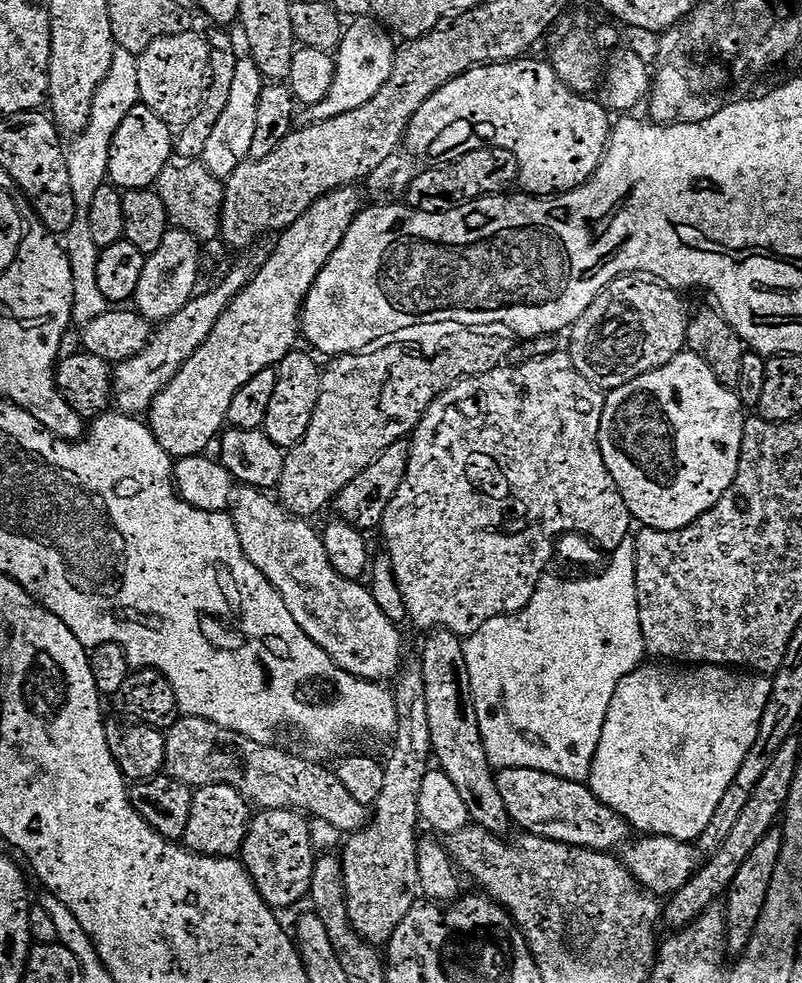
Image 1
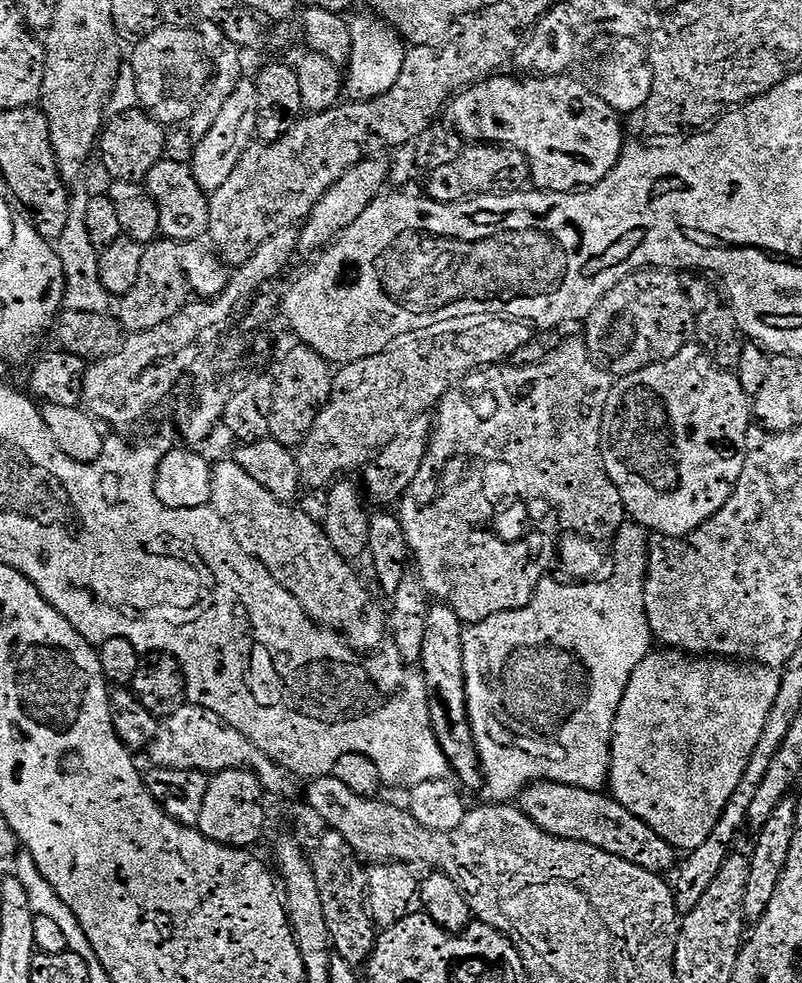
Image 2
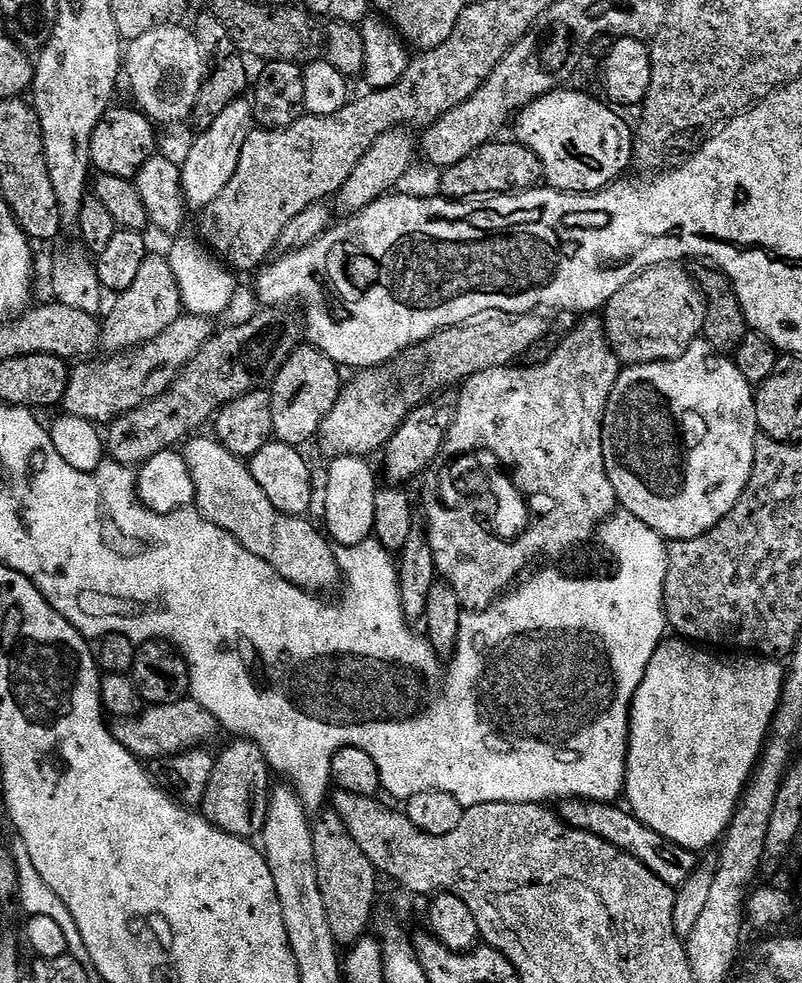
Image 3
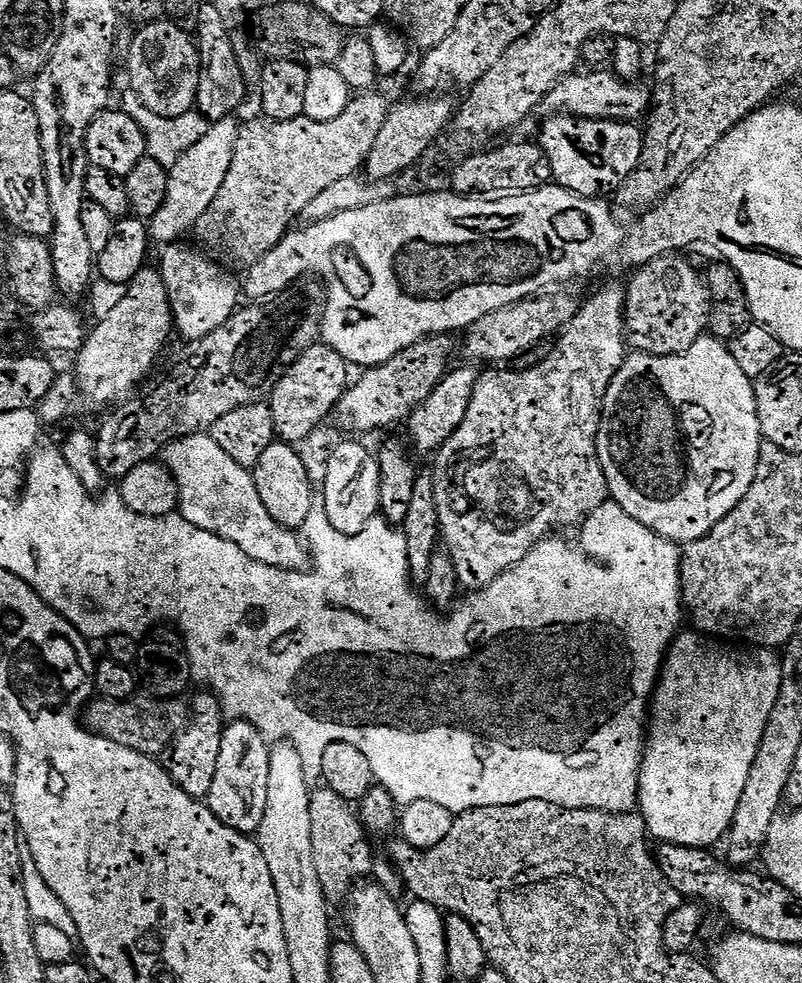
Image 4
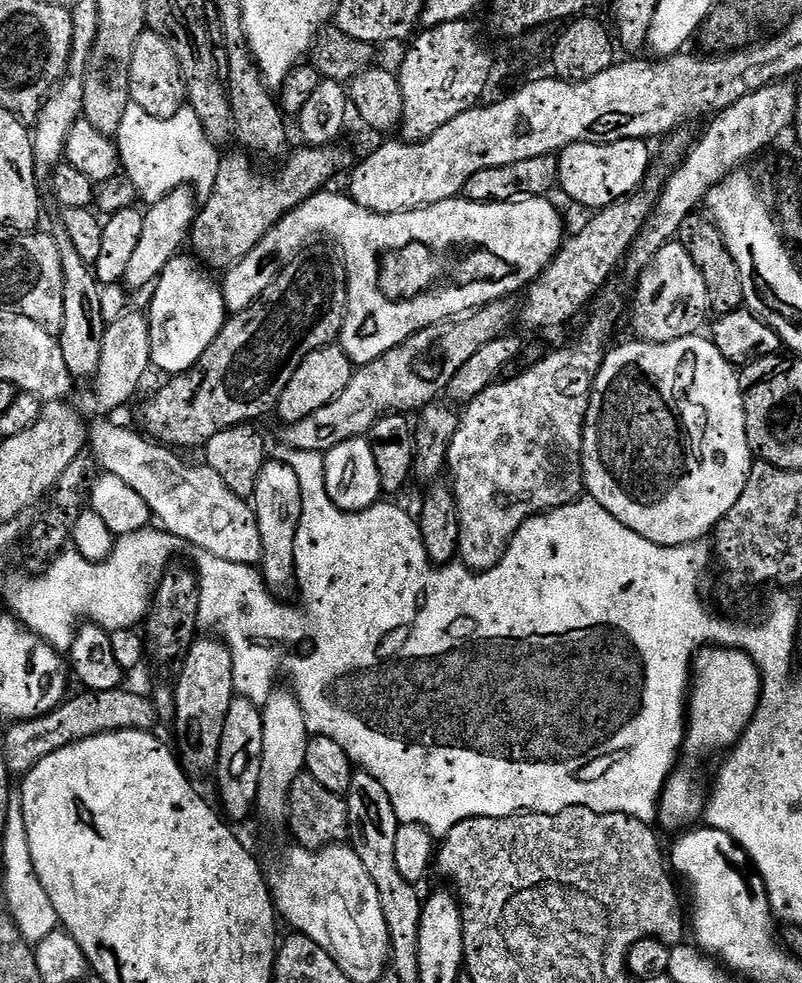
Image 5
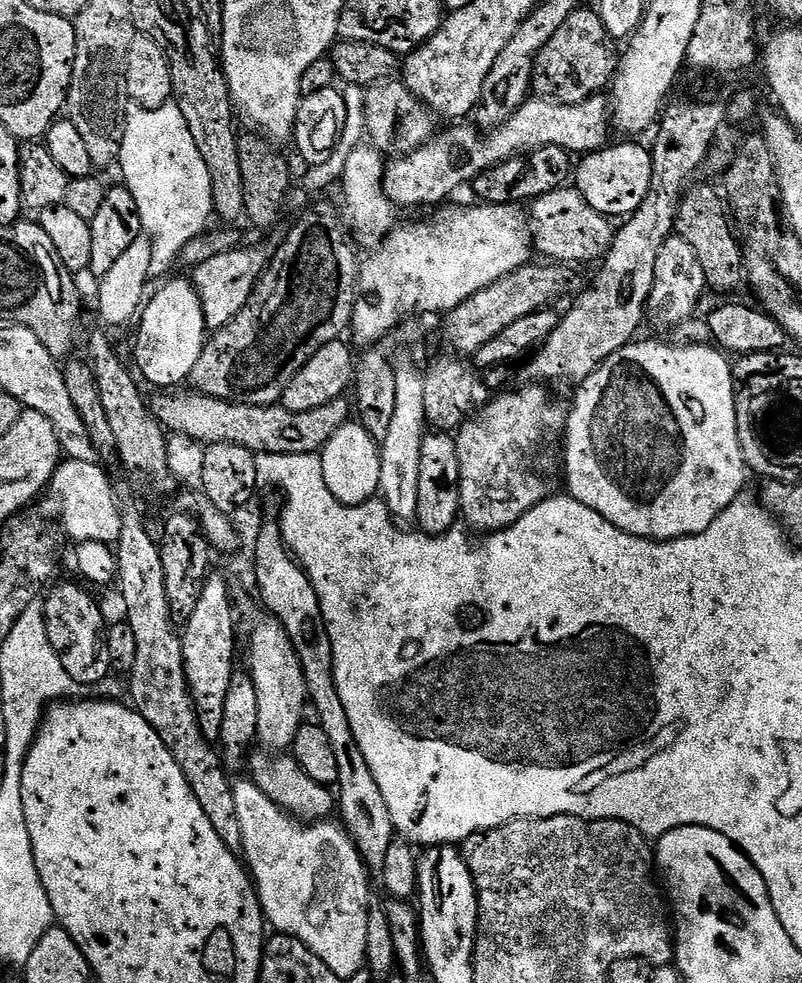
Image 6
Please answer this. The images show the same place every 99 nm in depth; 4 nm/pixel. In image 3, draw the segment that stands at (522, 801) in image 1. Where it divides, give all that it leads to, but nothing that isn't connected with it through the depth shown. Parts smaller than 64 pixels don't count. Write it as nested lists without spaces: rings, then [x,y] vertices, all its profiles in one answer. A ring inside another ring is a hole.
[[[565,801],[559,805],[558,812],[569,828],[578,832],[589,832],[610,842],[618,850],[622,850],[633,856],[638,862],[642,862],[642,866],[646,866],[658,878],[662,878],[662,882],[666,882],[673,890],[683,888],[684,883],[693,876],[698,867],[697,853],[662,838],[662,834],[650,830],[650,826],[642,823],[637,816],[632,815],[631,811],[625,810],[623,807],[621,807],[622,809],[616,807],[620,806],[615,803]]]

